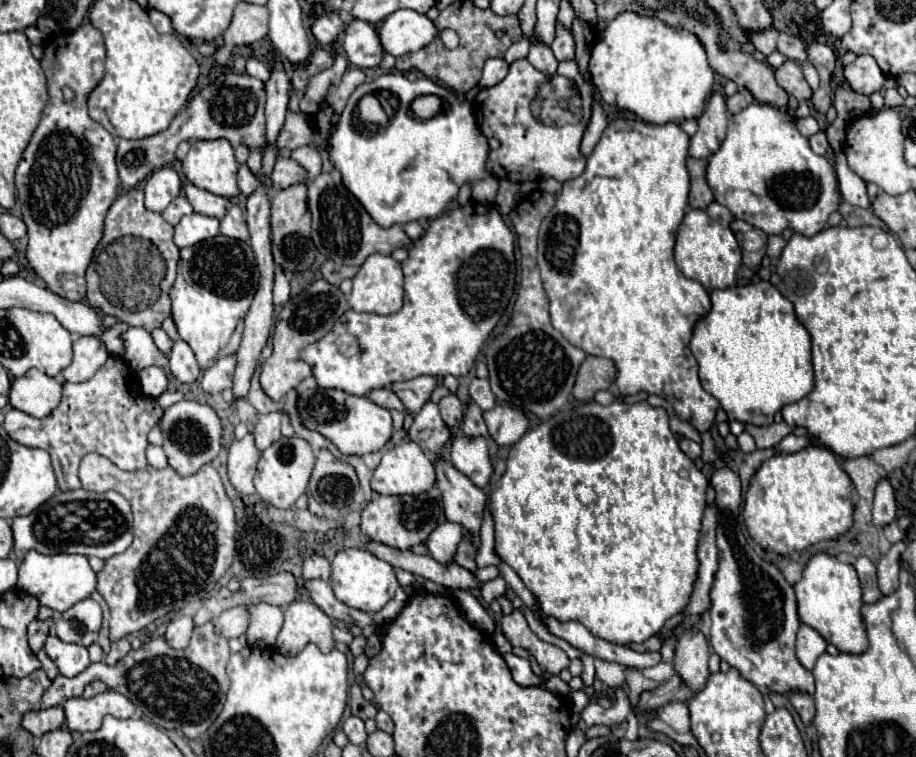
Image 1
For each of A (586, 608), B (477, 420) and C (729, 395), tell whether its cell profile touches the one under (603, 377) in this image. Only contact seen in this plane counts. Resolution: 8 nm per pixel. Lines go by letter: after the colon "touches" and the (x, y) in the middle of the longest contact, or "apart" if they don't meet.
A: touches (585, 401)
B: apart
C: apart

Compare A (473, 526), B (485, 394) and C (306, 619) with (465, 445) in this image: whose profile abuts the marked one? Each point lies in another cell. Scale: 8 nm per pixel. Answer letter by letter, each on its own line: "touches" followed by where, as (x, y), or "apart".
A: touches (463, 473)
B: apart
C: apart

